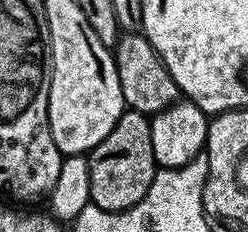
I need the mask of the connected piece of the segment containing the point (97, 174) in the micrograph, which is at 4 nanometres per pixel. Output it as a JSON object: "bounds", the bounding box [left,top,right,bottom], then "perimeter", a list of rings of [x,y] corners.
{"bounds":[87,109,158,212],"perimeter":[[[125,109],[124,115],[114,124],[110,136],[102,140],[87,155],[90,164],[91,205],[118,212],[134,208],[146,196],[150,180],[154,180],[158,169],[154,158],[154,149],[150,138],[150,118],[136,110]]]}

